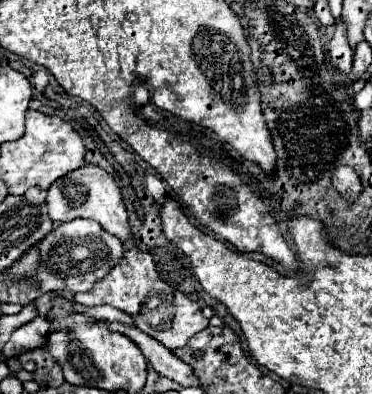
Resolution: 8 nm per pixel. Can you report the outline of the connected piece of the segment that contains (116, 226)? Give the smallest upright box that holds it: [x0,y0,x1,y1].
[46,165,130,241]

